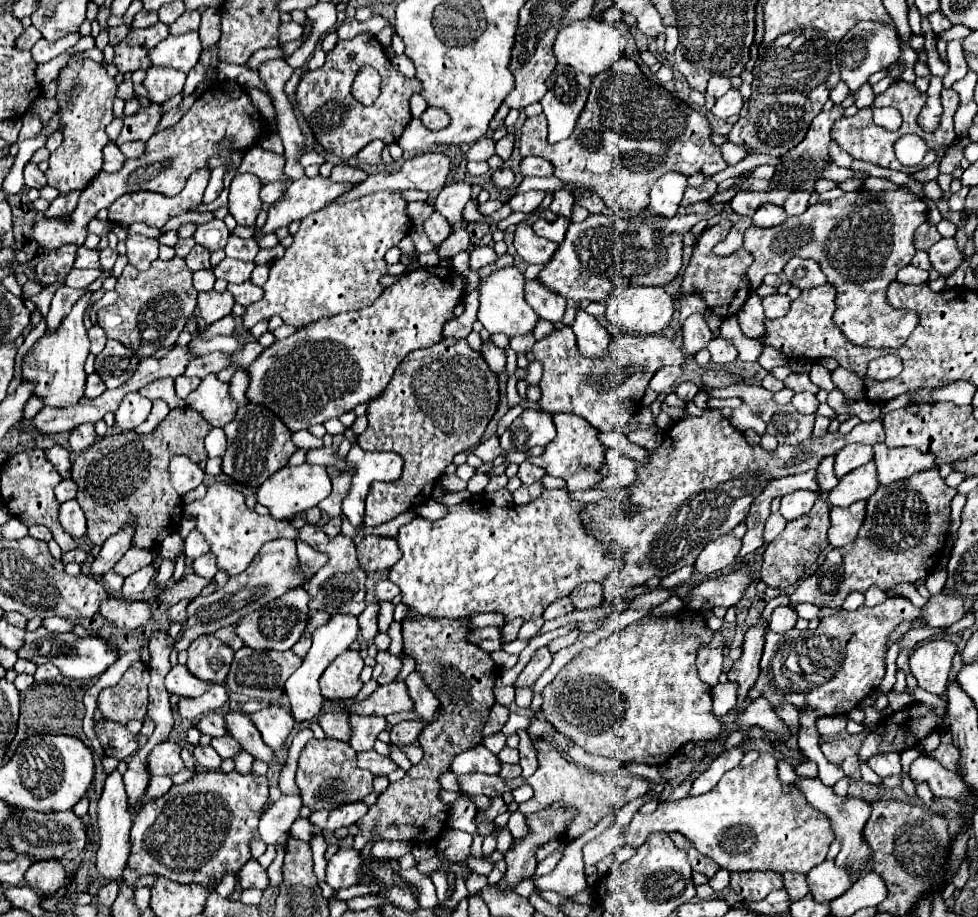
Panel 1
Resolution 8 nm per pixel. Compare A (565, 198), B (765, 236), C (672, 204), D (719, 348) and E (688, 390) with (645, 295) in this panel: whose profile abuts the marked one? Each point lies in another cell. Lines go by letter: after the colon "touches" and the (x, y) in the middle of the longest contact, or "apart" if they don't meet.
A: apart
B: apart
C: apart
D: apart
E: apart

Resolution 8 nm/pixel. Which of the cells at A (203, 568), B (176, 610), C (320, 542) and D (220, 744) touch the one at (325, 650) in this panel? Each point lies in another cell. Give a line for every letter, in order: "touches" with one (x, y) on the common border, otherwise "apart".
A: apart
B: apart
C: touches (344, 614)
D: apart

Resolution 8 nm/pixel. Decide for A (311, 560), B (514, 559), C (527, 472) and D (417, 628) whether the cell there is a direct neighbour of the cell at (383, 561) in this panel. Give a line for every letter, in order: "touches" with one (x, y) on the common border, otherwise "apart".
A: apart
B: touches (400, 552)
C: apart
D: apart

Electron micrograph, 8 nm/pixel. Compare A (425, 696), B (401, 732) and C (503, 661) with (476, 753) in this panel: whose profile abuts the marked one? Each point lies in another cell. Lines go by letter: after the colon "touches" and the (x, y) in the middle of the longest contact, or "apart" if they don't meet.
A: apart
B: apart
C: apart

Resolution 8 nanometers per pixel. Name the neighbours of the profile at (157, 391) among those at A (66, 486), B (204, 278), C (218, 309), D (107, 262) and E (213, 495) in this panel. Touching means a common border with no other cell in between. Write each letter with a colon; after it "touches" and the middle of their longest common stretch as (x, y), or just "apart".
A: apart
B: apart
C: apart
D: apart
E: apart

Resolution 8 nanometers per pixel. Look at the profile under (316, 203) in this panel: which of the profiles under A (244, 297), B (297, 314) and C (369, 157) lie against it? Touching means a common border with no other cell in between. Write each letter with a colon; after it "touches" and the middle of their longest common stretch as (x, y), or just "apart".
A: apart
B: touches (316, 210)
C: apart

